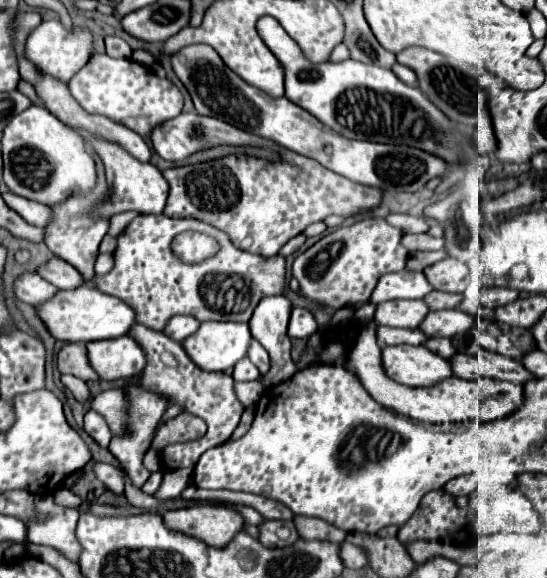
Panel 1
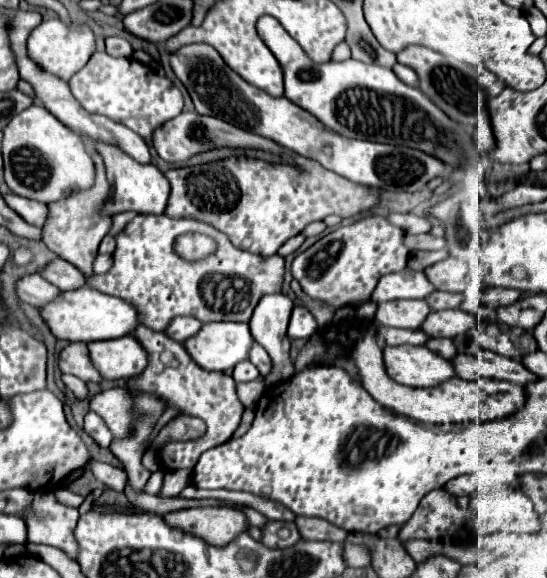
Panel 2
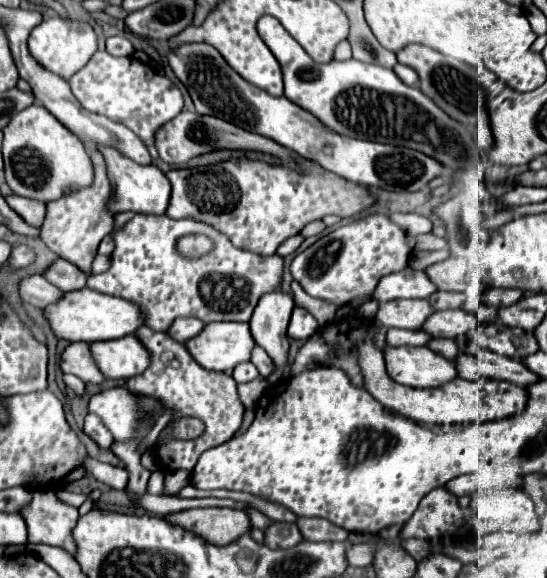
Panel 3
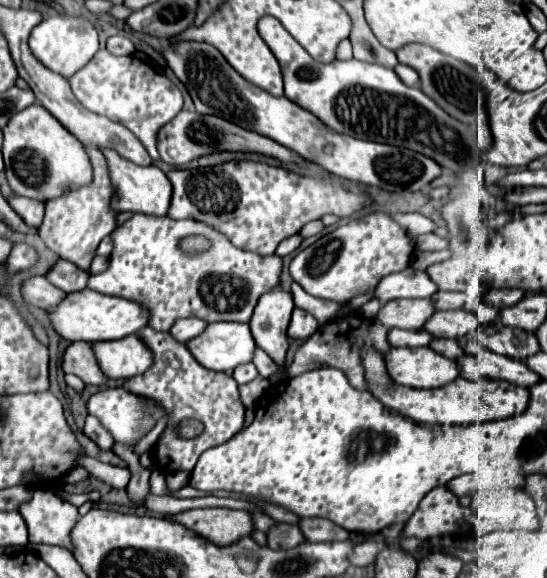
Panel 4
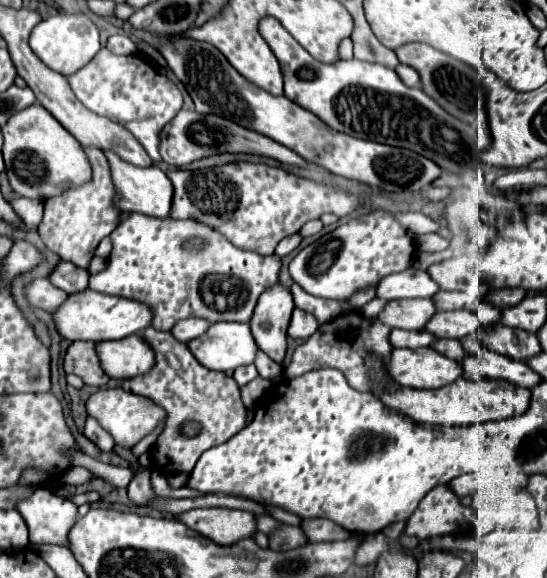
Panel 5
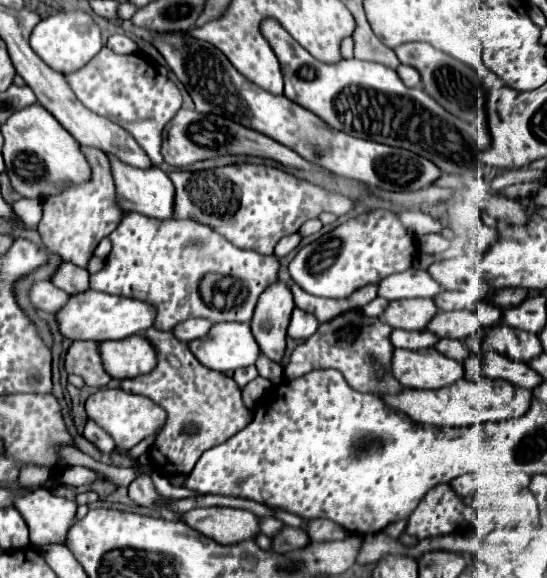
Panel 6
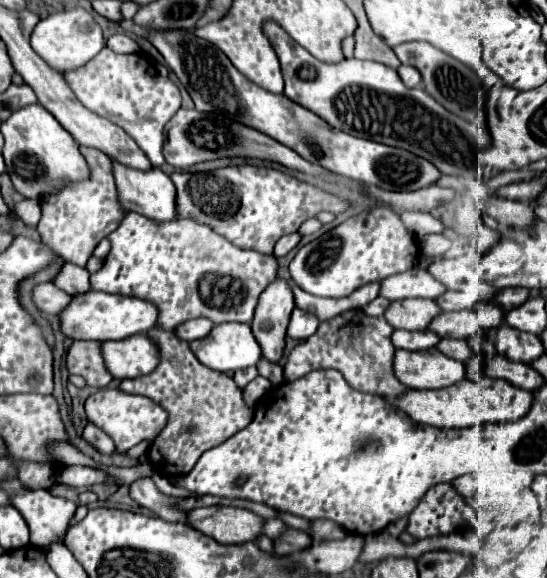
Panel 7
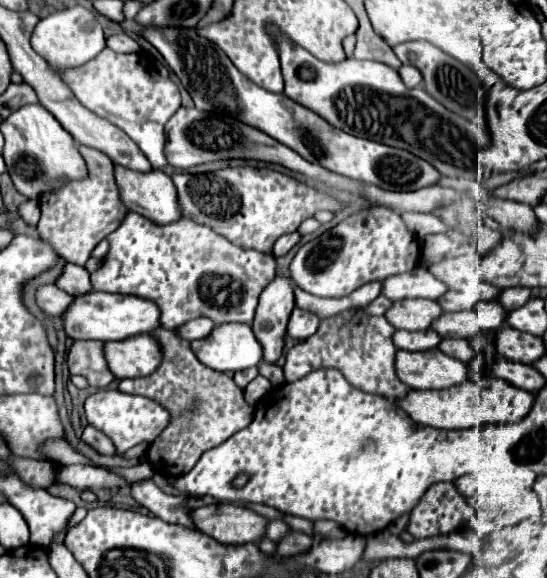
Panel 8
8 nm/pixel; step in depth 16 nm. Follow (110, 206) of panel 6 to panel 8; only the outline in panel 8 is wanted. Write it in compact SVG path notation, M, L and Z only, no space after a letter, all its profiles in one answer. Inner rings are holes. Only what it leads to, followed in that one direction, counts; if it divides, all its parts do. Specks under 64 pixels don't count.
M78 146L78 150L84 156L90 174L84 180L68 182L60 190L40 198L42 218L38 222L38 232L40 238L48 242L60 258L84 266L96 244L120 226L126 216L126 208L118 196L112 160L96 148Z

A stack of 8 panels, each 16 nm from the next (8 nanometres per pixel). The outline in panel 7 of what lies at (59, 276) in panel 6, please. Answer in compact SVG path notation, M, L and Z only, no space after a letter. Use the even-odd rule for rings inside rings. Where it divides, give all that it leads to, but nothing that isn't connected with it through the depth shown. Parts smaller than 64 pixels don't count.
M64 262L60 272L56 274L54 278L54 284L68 292L70 296L76 296L76 294L82 294L82 292L88 292L90 290L90 274L86 268L80 268L76 264L70 264L70 262Z

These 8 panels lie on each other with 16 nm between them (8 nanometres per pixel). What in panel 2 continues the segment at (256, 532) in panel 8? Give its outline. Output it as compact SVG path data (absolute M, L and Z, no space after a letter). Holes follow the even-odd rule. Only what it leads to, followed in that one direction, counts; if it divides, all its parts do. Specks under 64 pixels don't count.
M206 506L206 508L186 508L164 514L164 522L170 528L178 528L204 540L210 546L226 546L234 536L246 530L248 522L240 510Z

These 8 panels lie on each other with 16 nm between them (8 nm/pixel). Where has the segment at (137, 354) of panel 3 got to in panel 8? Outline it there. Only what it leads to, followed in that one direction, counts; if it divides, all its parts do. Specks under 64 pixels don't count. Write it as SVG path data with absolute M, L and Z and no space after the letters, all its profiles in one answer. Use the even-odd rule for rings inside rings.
M138 334L120 342L104 342L104 358L118 378L138 378L152 374L162 360L158 342L150 334Z

